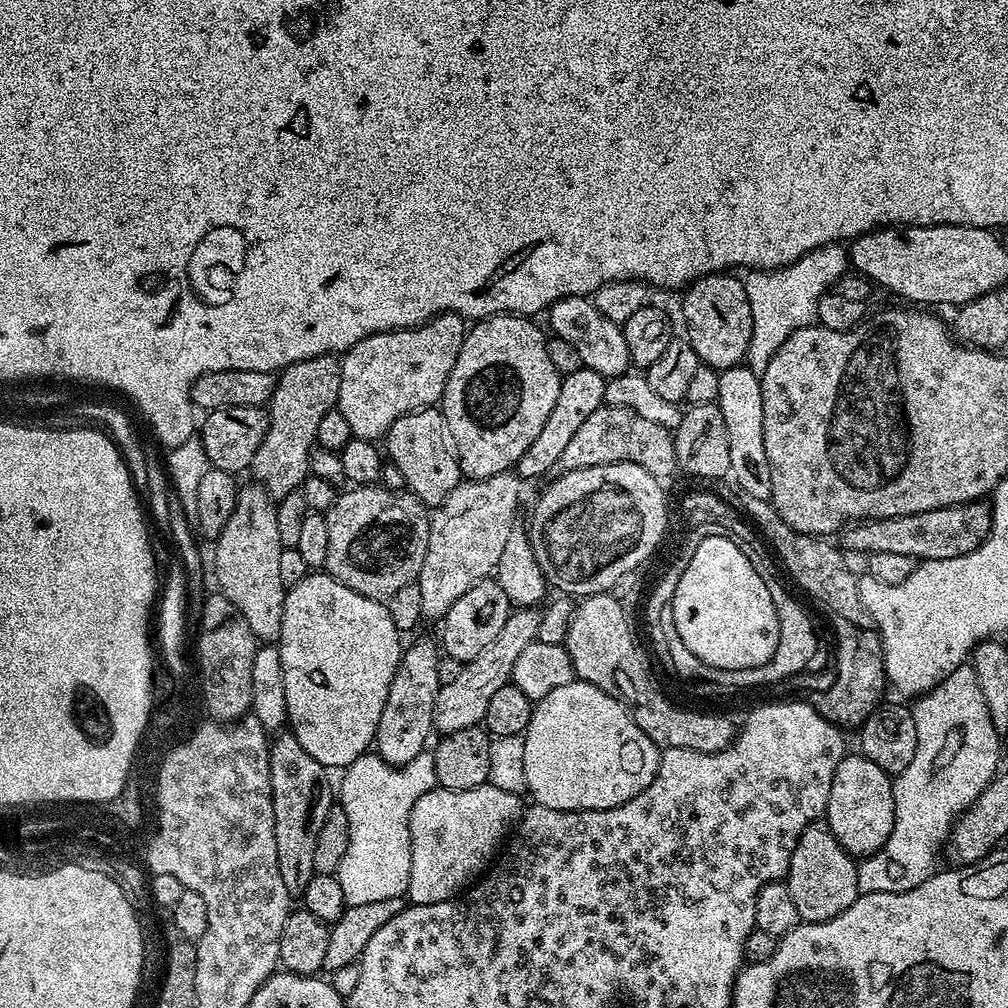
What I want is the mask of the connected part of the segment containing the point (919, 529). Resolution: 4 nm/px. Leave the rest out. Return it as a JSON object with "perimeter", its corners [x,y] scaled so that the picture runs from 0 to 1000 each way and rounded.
{"perimeter":[[[968,496],[965,500],[947,500],[941,504],[919,506],[915,510],[845,518],[832,529],[831,540],[842,549],[899,550],[909,558],[950,554],[965,548],[984,527],[986,508],[978,501],[976,496]]]}

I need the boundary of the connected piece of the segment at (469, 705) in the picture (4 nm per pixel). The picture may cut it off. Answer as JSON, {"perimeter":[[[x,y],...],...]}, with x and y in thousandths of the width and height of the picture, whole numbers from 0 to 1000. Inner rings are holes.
{"perimeter":[[[516,601],[505,606],[502,621],[498,621],[498,626],[491,631],[490,637],[486,637],[486,641],[482,641],[474,653],[463,656],[450,677],[437,680],[429,713],[434,727],[443,728],[459,722],[471,722],[479,715],[482,700],[486,700],[486,691],[507,676],[510,657],[514,657],[514,652],[518,650],[518,645],[522,645],[522,641],[532,636],[535,616],[536,607],[528,601]]]}

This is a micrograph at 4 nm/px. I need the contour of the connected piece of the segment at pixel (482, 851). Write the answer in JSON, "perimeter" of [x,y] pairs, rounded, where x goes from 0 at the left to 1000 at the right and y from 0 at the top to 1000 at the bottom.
{"perimeter":[[[486,777],[470,780],[470,784],[453,786],[434,780],[419,788],[415,796],[411,796],[411,804],[407,804],[407,875],[404,892],[410,897],[430,897],[457,888],[489,856],[490,850],[515,817],[518,809],[516,794],[513,787],[494,784],[494,780]]]}

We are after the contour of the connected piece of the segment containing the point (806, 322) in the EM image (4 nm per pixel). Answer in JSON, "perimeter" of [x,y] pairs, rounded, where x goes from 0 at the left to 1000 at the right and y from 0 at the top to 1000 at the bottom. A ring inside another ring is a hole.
{"perimeter":[[[836,241],[816,242],[801,250],[779,266],[746,268],[737,275],[740,296],[744,296],[746,330],[740,361],[747,370],[760,367],[764,355],[788,331],[788,327],[805,325],[811,320],[812,300],[820,286],[825,285],[843,266],[843,250]]]}

